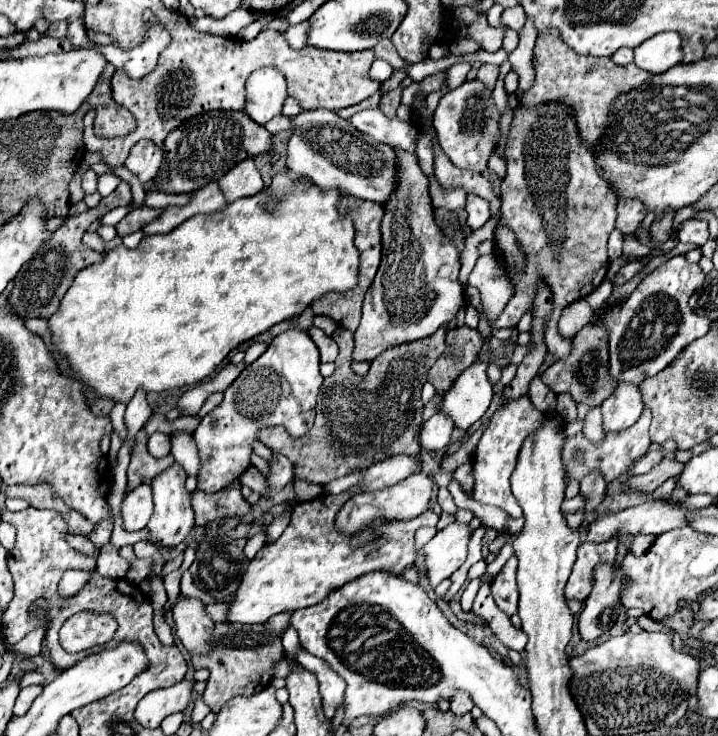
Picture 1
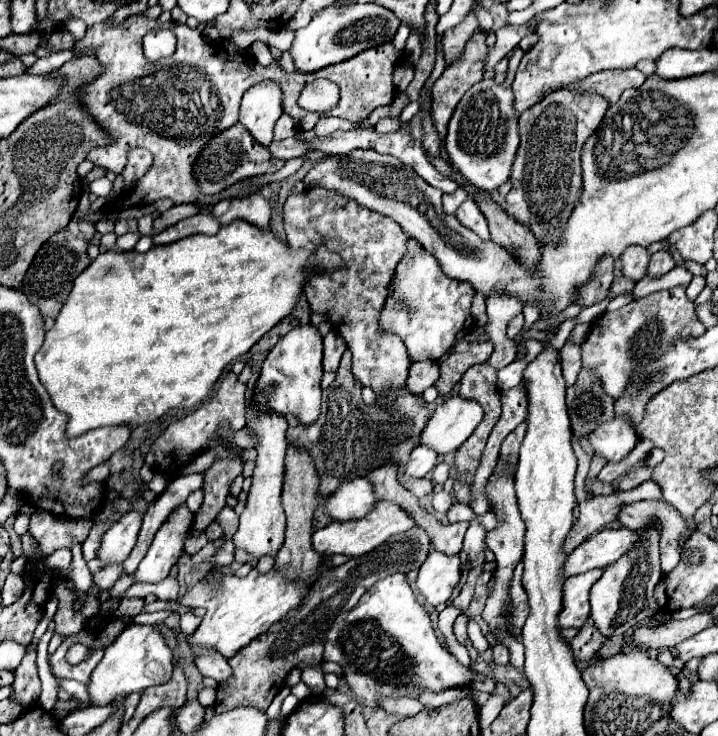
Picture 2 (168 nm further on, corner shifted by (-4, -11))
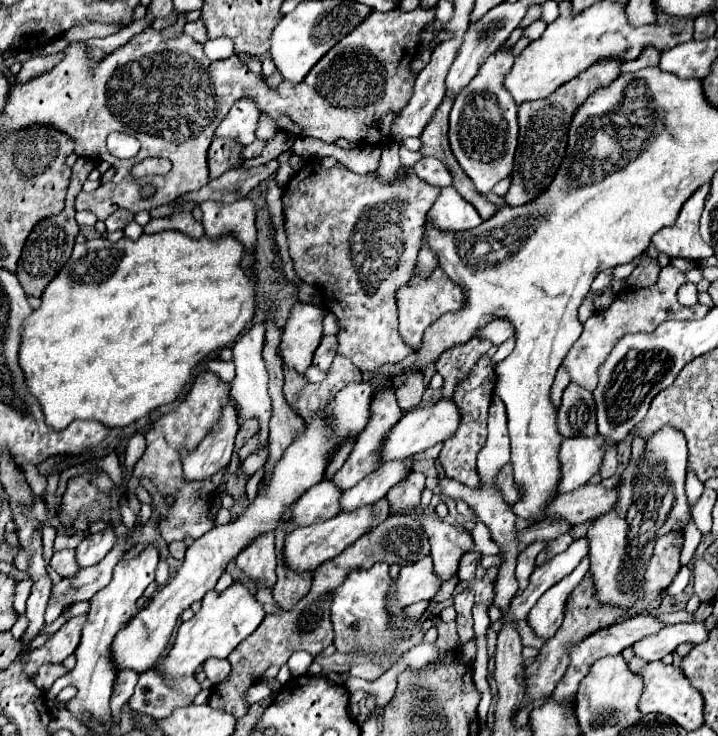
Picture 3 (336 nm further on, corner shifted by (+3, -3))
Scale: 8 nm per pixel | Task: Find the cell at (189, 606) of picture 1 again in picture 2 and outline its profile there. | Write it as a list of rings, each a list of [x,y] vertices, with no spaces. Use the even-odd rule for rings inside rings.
[[[210,650],[204,656],[198,656],[196,666],[202,672],[202,676],[210,676],[216,682],[224,682],[232,676],[232,668],[230,668],[228,660],[224,656],[220,656],[218,652],[214,652],[214,650]]]

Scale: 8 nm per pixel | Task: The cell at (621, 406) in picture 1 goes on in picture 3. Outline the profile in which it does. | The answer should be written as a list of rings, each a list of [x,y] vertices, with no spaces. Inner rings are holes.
[[[601,434],[565,438],[561,444],[563,476],[559,492],[569,492],[571,488],[579,488],[581,484],[589,482],[589,478],[599,472],[605,452],[613,446],[615,440]]]

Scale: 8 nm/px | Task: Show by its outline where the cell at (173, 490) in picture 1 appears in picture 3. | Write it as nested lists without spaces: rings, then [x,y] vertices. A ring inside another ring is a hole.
[[[151,542],[141,550],[139,556],[119,562],[113,570],[111,584],[105,586],[103,590],[99,590],[91,598],[91,610],[87,614],[89,618],[87,618],[87,624],[83,628],[81,642],[75,650],[77,664],[69,674],[57,678],[55,684],[51,686],[51,690],[47,692],[47,696],[53,698],[65,686],[75,686],[77,696],[67,702],[67,710],[77,720],[81,720],[81,712],[89,712],[91,716],[101,716],[101,720],[105,720],[105,716],[109,716],[109,696],[113,690],[113,680],[117,676],[115,666],[111,662],[111,642],[113,642],[113,636],[119,632],[119,628],[123,628],[137,614],[135,602],[143,594],[143,590],[155,580],[157,564],[159,564],[159,550],[157,550],[155,542]]]

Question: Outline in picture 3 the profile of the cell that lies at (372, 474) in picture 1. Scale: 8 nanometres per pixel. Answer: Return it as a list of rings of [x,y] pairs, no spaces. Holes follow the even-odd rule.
[[[321,480],[309,488],[293,506],[293,522],[297,526],[309,526],[335,518],[341,512],[343,490],[333,480]]]

